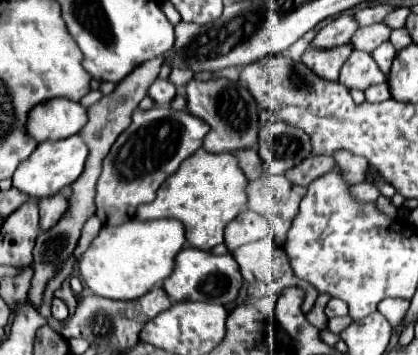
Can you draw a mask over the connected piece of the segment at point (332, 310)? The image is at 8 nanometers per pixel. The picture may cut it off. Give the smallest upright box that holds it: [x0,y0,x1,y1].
[325,299,347,319]

